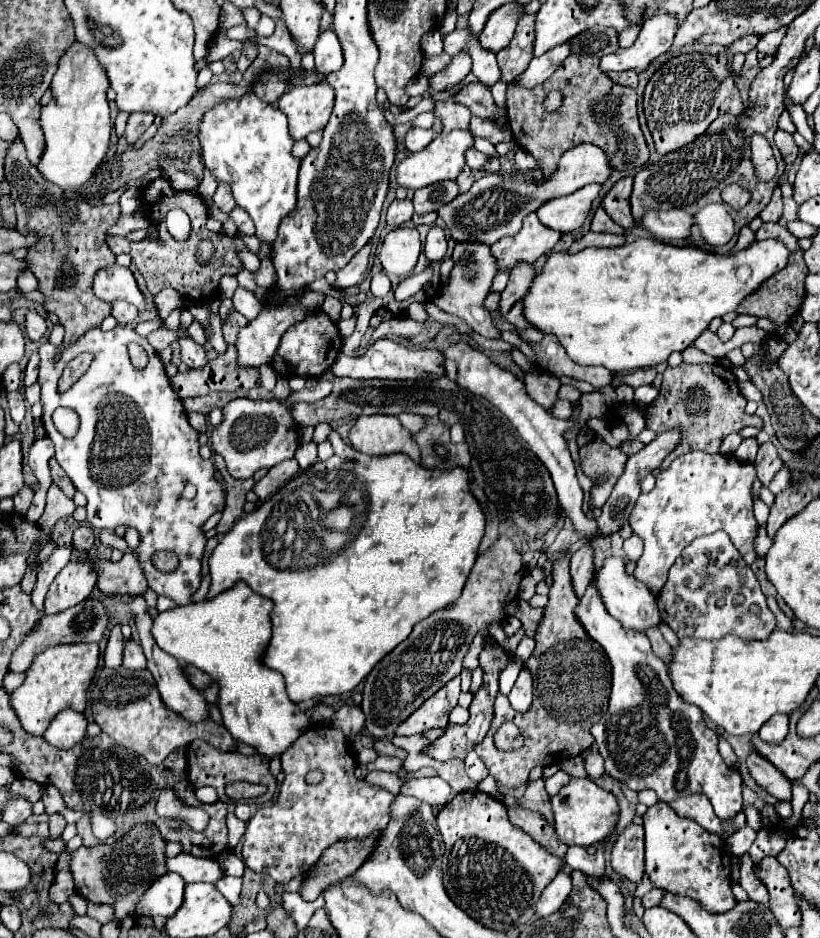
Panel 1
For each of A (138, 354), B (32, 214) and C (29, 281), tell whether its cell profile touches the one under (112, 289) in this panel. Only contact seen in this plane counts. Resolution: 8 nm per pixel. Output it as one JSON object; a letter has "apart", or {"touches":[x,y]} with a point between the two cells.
{"A":"apart","B":{"touches":[93,281]},"C":"apart"}

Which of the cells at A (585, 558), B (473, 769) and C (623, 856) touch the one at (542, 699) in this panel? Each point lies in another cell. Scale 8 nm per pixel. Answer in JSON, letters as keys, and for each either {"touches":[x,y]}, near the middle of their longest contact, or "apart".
{"A":{"touches":[571,581]},"B":{"touches":[482,761]},"C":"apart"}

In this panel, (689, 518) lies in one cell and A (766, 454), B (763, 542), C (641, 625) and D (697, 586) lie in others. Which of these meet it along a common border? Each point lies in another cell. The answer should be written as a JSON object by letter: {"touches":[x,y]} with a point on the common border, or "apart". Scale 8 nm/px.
{"A":{"touches":[755,469]},"B":{"touches":[755,541]},"C":{"touches":[645,584]},"D":{"touches":[699,537]}}

